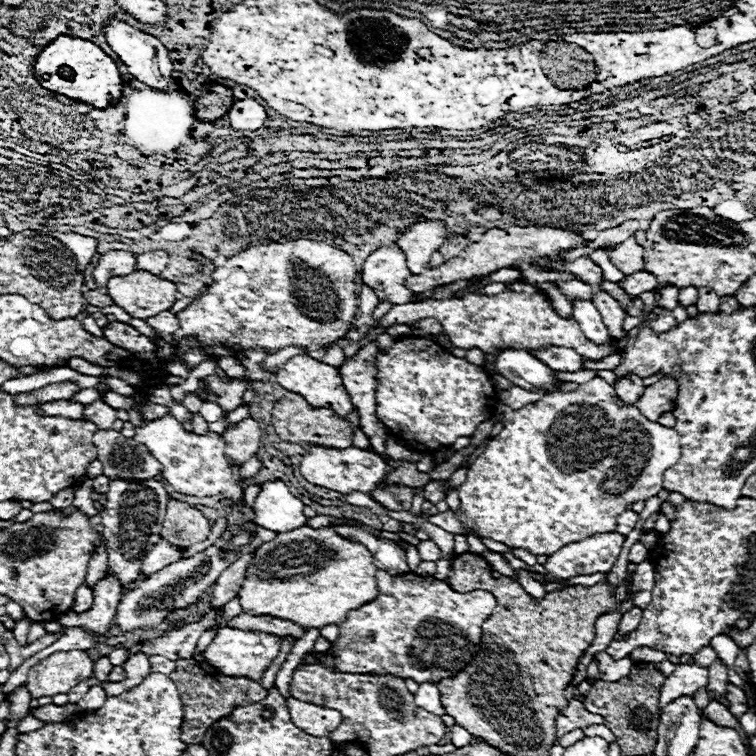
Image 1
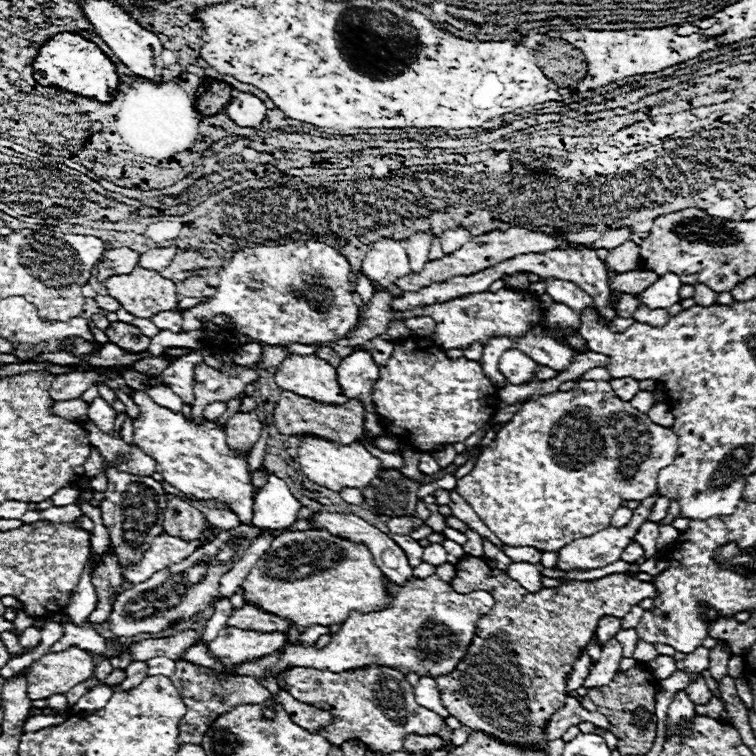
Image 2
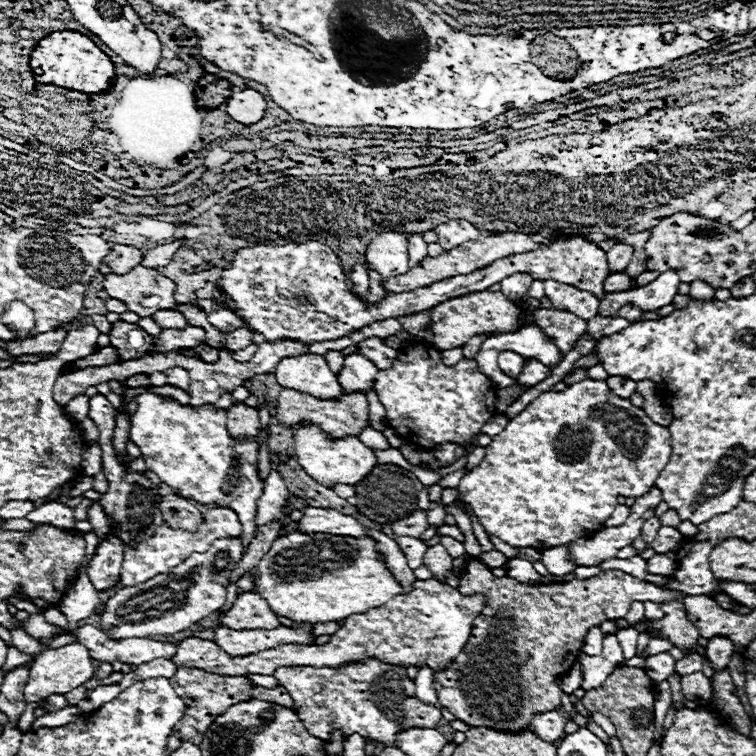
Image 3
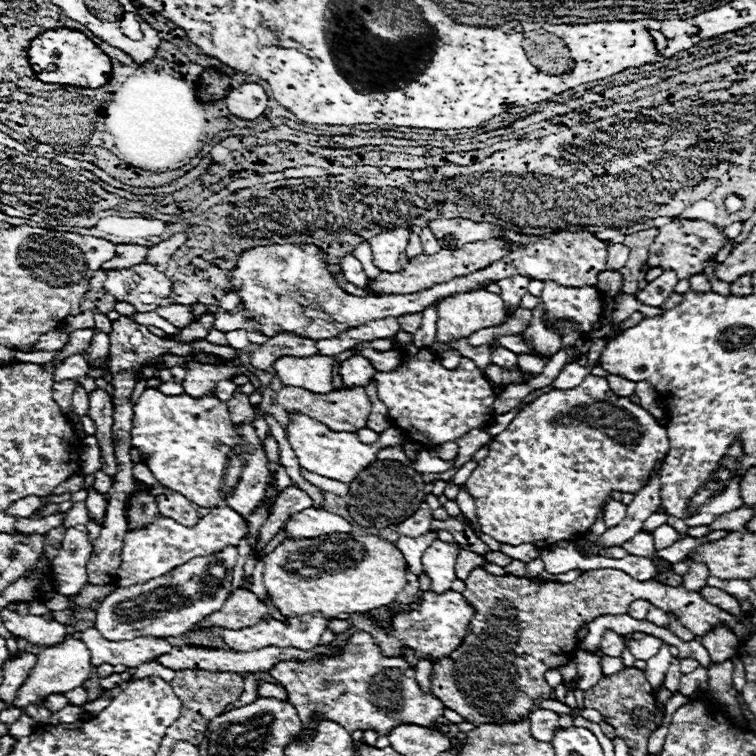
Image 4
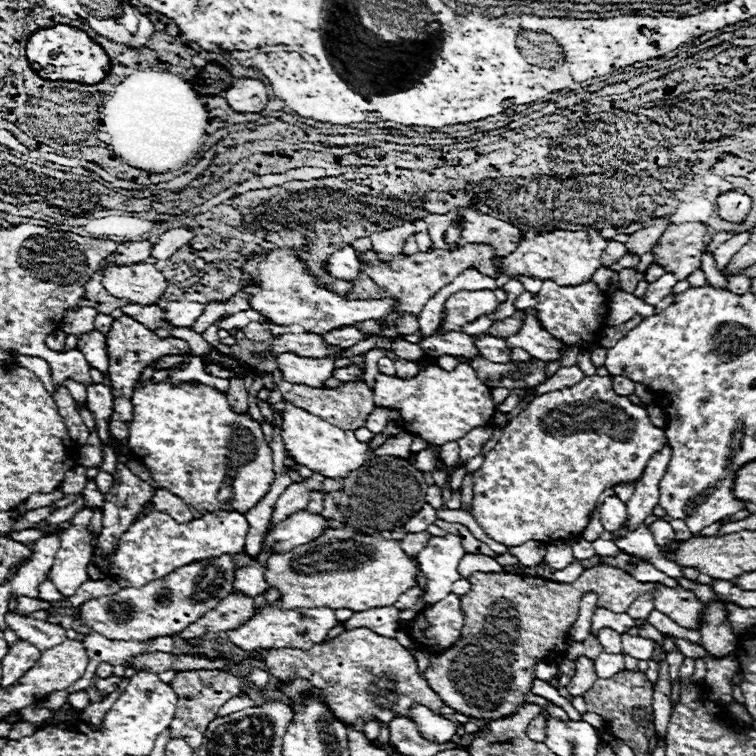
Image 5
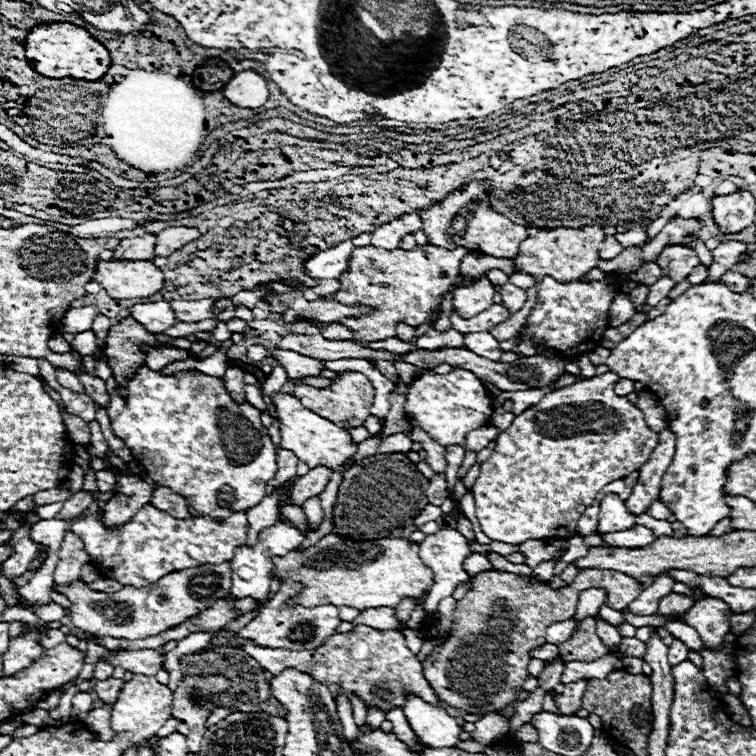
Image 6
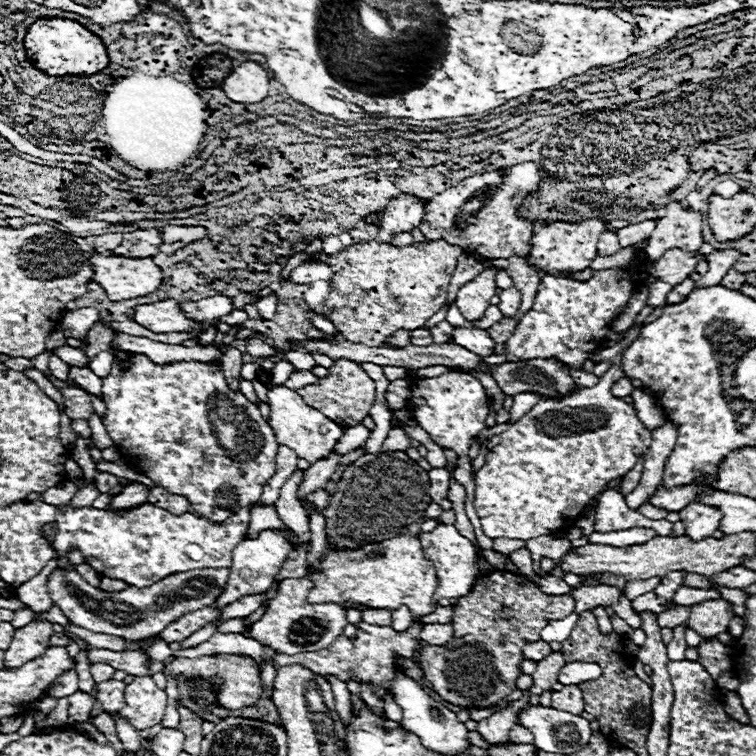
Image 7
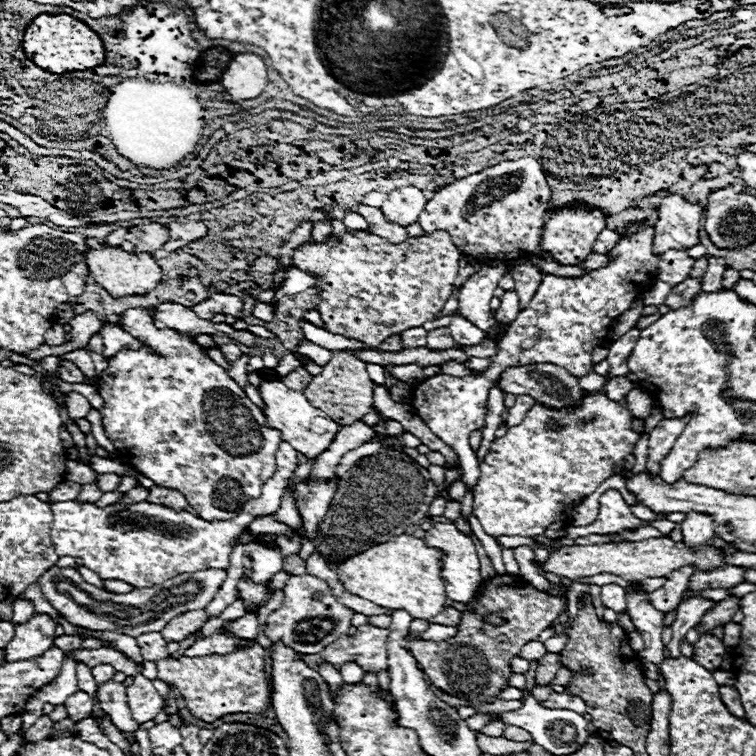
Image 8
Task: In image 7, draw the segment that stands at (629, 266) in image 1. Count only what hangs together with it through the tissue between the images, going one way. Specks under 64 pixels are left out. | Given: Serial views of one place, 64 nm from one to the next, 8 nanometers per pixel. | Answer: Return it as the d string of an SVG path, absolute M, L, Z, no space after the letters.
M604 230L604 234L600 236L600 242L598 242L598 254L608 256L608 254L614 254L618 250L620 250L620 242L618 242L616 234Z

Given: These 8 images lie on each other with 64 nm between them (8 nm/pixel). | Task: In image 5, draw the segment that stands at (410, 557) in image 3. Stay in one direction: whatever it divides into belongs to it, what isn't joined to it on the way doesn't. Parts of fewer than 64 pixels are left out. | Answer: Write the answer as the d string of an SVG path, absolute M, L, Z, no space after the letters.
M420 532L420 534L408 534L406 538L402 538L402 546L406 550L406 554L412 554L414 558L418 556L418 550L424 548L424 542L428 542L430 534L428 532Z

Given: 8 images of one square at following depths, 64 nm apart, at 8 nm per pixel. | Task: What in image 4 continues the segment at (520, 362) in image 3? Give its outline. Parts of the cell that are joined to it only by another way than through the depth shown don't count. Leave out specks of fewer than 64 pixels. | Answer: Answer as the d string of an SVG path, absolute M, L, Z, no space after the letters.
M494 346L492 348L492 362L498 364L498 366L504 366L504 368L512 368L512 366L518 364L516 354L506 350L506 348L502 348L502 346Z

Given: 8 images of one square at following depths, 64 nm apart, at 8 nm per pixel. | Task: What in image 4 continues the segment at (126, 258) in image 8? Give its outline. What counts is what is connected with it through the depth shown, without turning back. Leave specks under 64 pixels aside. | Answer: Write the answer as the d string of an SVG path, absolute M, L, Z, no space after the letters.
M136 264L124 270L108 270L104 288L120 302L136 306L138 312L152 312L170 294L170 280L152 264Z

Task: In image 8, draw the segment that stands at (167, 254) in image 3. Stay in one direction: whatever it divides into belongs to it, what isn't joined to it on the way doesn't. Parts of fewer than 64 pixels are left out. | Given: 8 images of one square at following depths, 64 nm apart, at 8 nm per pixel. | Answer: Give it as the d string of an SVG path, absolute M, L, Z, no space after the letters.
M198 220L198 222L172 222L172 224L168 224L168 230L170 230L170 238L164 244L164 250L172 252L172 250L186 246L188 242L204 238L208 228L204 222Z

